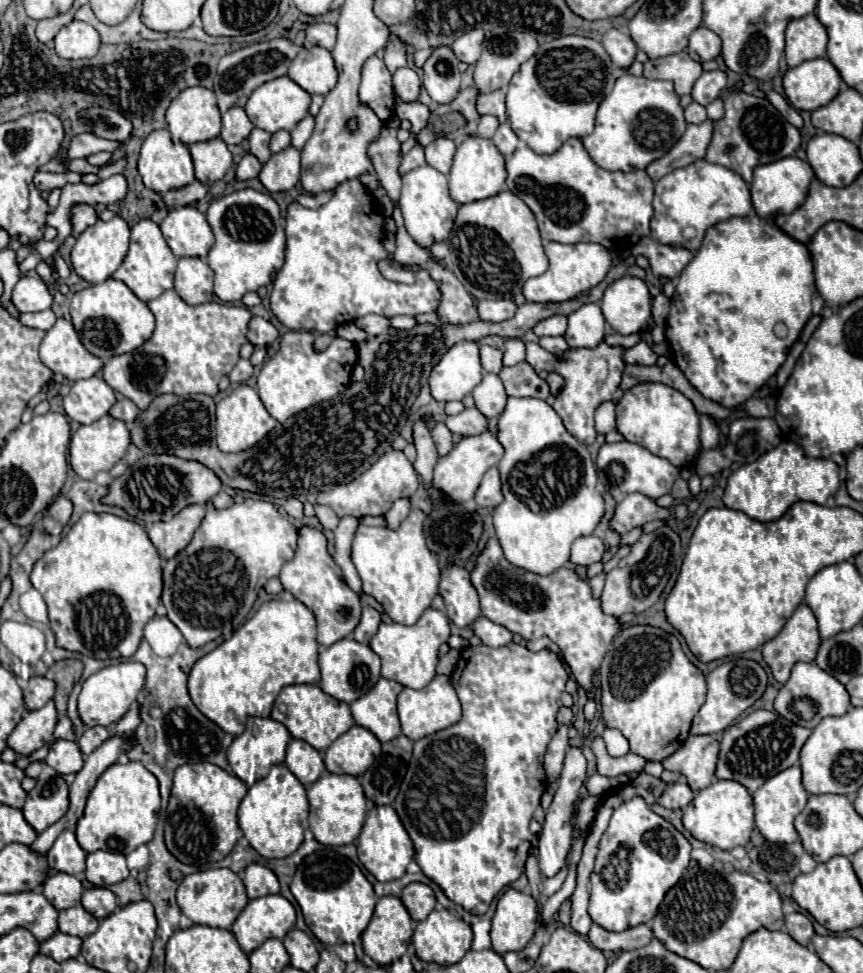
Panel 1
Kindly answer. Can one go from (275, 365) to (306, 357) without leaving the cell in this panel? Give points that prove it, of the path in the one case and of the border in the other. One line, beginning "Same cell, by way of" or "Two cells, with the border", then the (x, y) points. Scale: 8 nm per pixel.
Same cell, by way of (290, 368)

